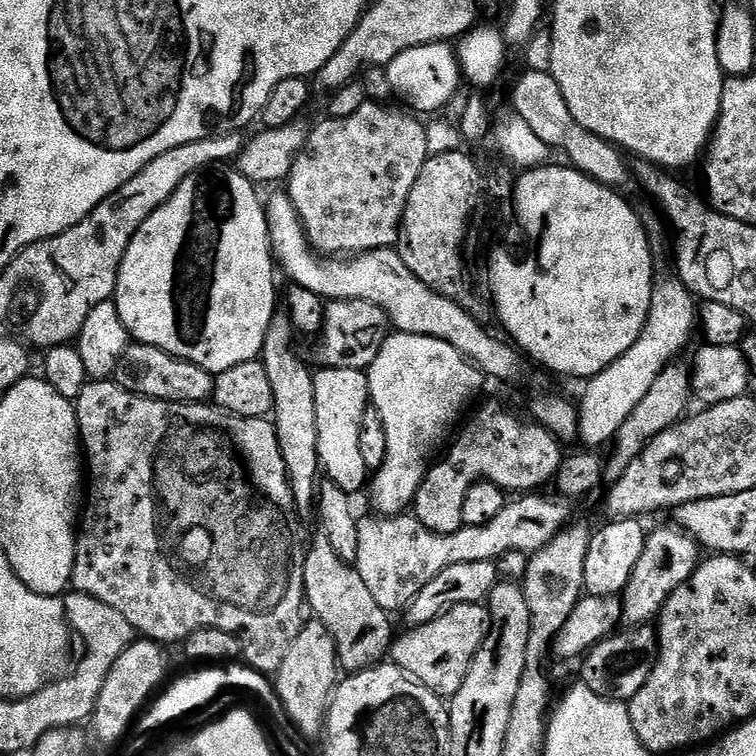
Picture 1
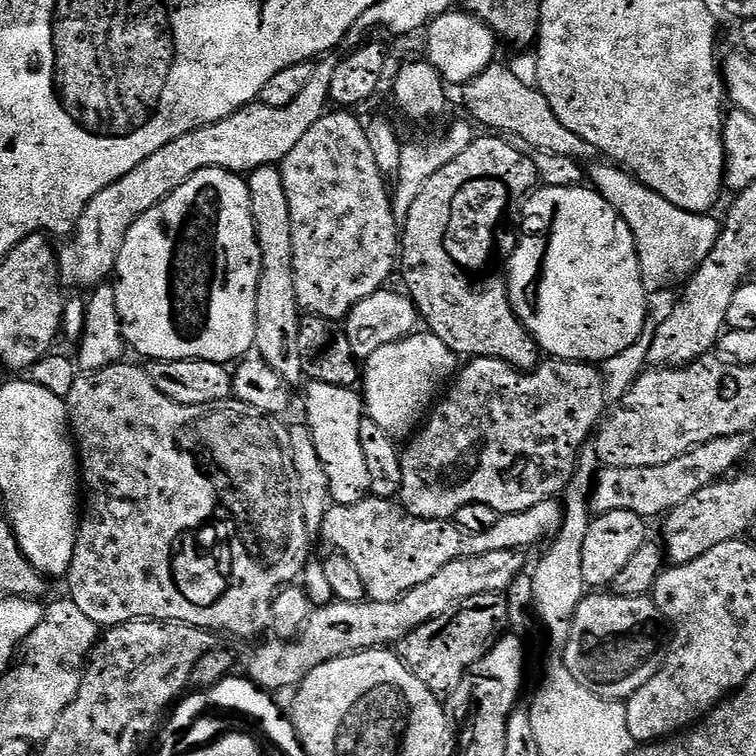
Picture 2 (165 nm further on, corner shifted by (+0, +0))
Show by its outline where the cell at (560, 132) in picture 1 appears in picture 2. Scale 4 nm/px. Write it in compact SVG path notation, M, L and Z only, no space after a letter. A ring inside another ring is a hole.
M598 160L594 163L591 163L588 168L588 180L589 183L595 188L595 190L600 193L608 202L610 202L611 206L621 217L623 217L624 221L630 226L632 233L635 236L636 247L639 250L640 256L640 269L642 270L643 276L643 286L649 292L649 295L656 296L658 292L664 292L674 286L683 285L686 281L690 280L693 273L700 268L702 262L709 257L710 252L712 252L713 248L717 244L717 240L720 237L720 233L722 231L722 224L720 220L716 220L714 217L715 215L707 214L707 213L697 213L697 212L688 212L682 210L678 206L674 206L673 203L670 203L668 199L662 198L660 194L654 191L652 188L648 188L642 183L639 177L636 177L633 173L629 172L627 169L620 167L612 162L607 162L604 160Z

